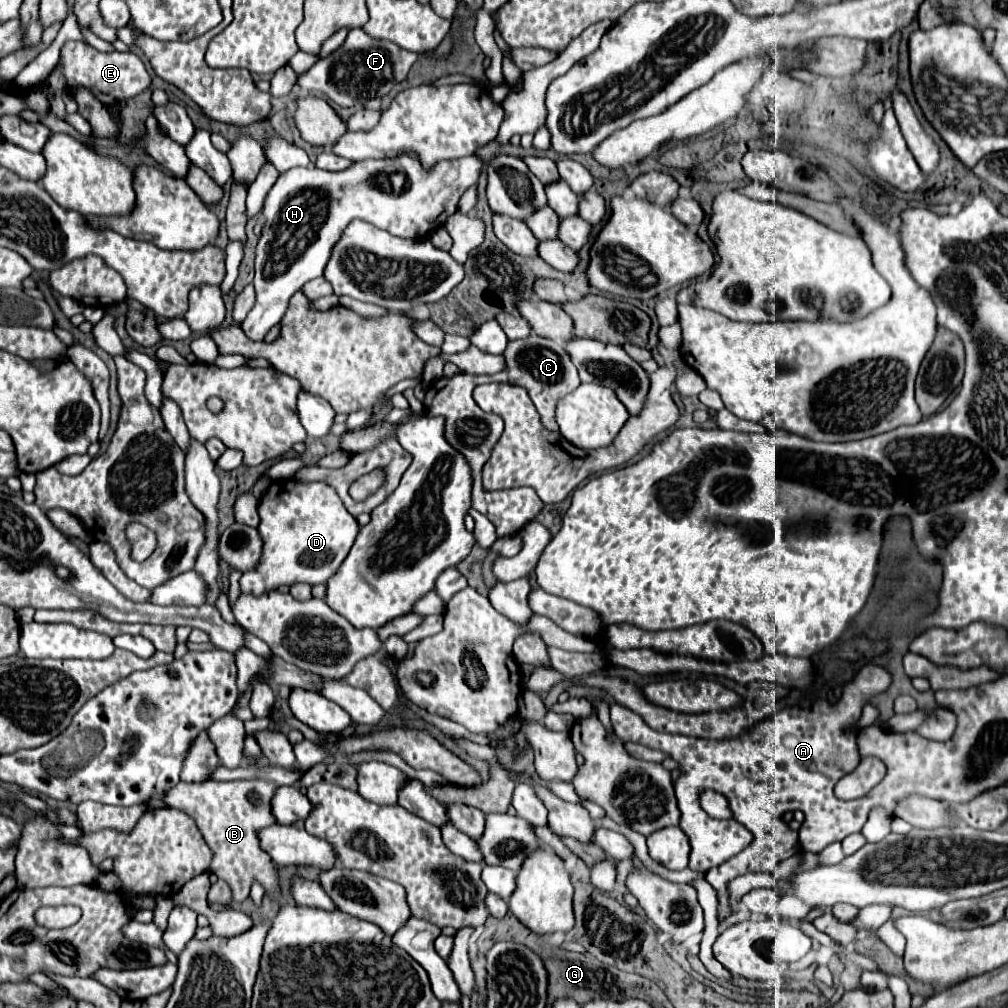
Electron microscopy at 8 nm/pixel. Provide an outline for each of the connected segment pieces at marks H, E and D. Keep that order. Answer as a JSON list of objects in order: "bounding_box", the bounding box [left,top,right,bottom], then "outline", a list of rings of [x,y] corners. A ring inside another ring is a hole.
[{"bounding_box":[240,154,486,340],"outline":[[[402,154],[386,160],[354,162],[340,172],[308,166],[280,174],[262,208],[264,228],[256,246],[254,264],[256,304],[240,324],[246,336],[264,340],[268,330],[282,320],[290,296],[308,280],[324,274],[334,242],[338,242],[342,230],[346,230],[352,220],[360,218],[398,238],[424,238],[456,212],[460,196],[478,182],[484,166],[486,162],[474,154],[452,162],[438,162],[426,172],[416,156]],[[392,174],[402,174],[404,184],[394,186]]]},{"bounding_box":[62,42,150,106],"outline":[[[66,42],[62,46],[62,66],[64,78],[68,86],[80,88],[86,86],[94,90],[96,98],[106,106],[116,106],[122,100],[128,100],[150,86],[150,74],[146,72],[142,60],[134,52],[98,52],[96,48],[88,46],[86,42]]]},{"bounding_box":[240,478,360,594],"outline":[[[292,478],[272,480],[258,504],[258,514],[258,532],[264,540],[264,548],[258,568],[240,578],[240,592],[248,594],[264,594],[282,584],[326,582],[330,574],[338,570],[360,532],[356,518],[326,482],[296,482]]]}]

